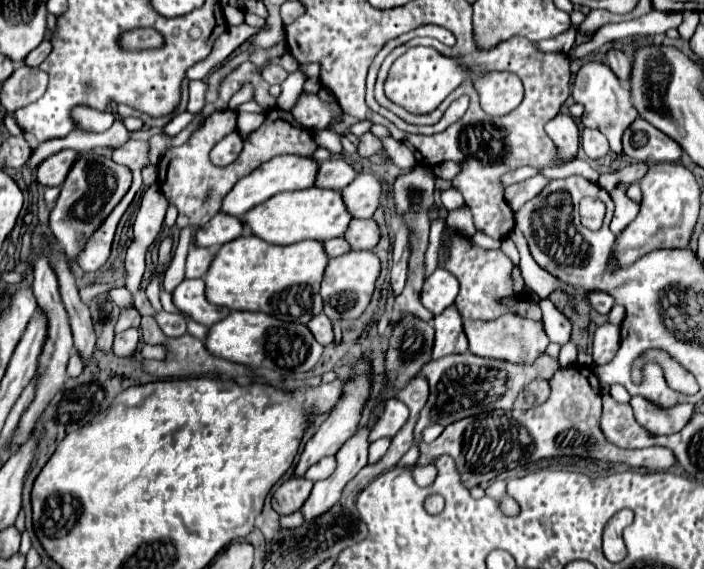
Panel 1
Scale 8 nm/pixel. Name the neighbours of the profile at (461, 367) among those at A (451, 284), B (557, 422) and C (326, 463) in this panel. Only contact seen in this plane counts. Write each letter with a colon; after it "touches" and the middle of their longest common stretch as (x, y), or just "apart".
A: apart
B: touches (477, 415)
C: apart

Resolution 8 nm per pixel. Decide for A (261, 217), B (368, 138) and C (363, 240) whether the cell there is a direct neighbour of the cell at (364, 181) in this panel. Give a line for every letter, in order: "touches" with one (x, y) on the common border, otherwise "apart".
A: touches (345, 205)
B: apart
C: touches (363, 218)

